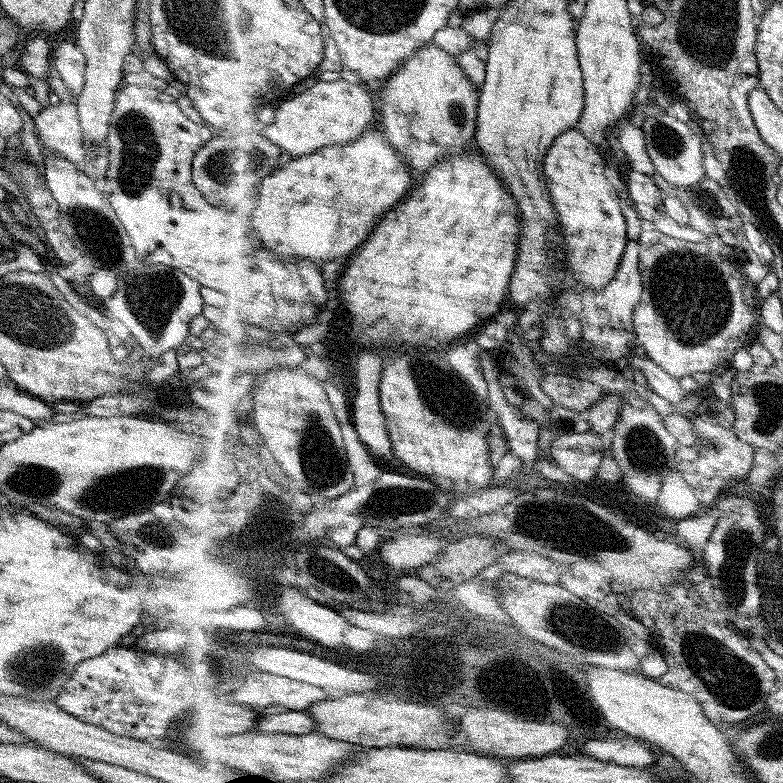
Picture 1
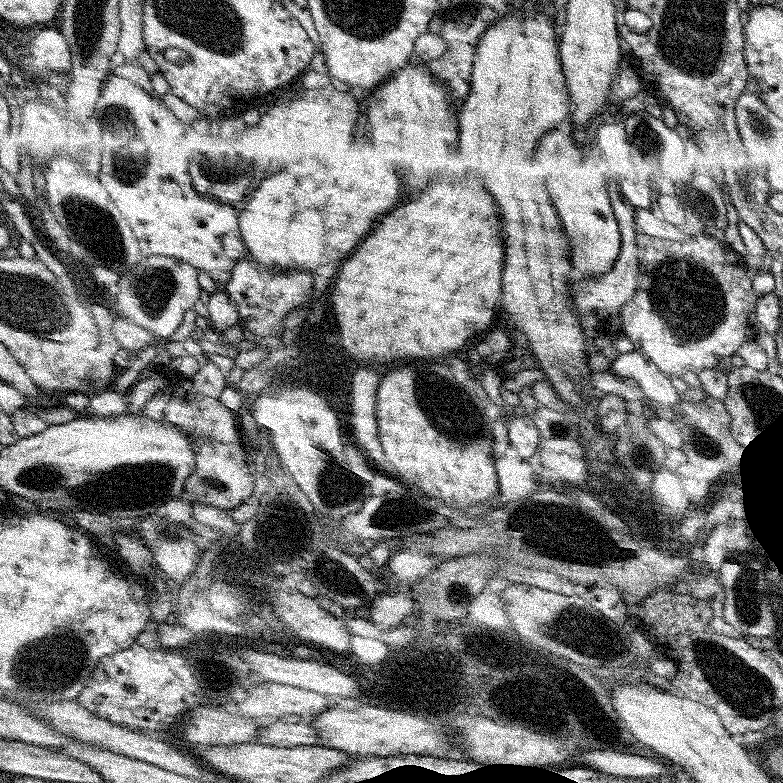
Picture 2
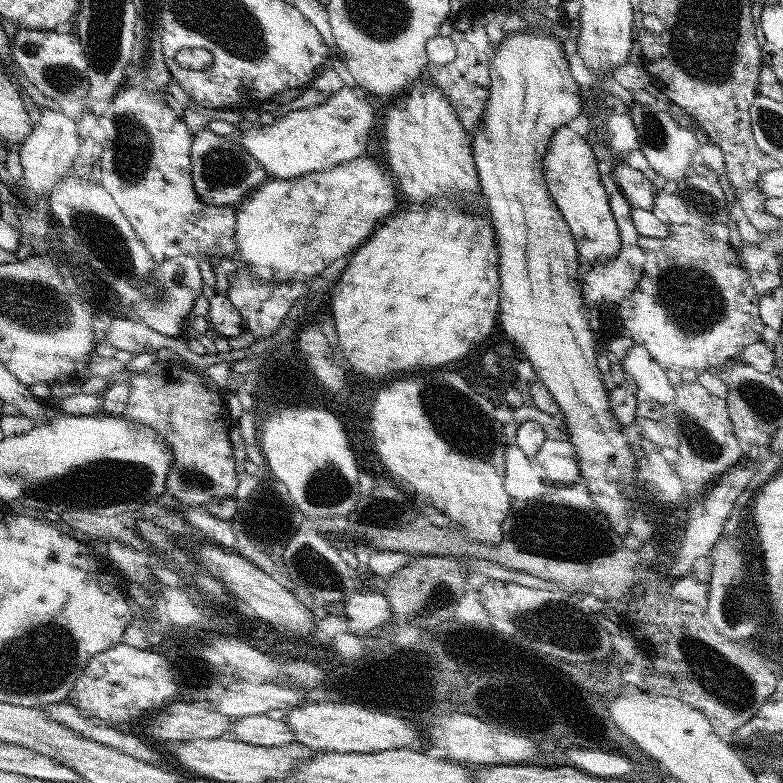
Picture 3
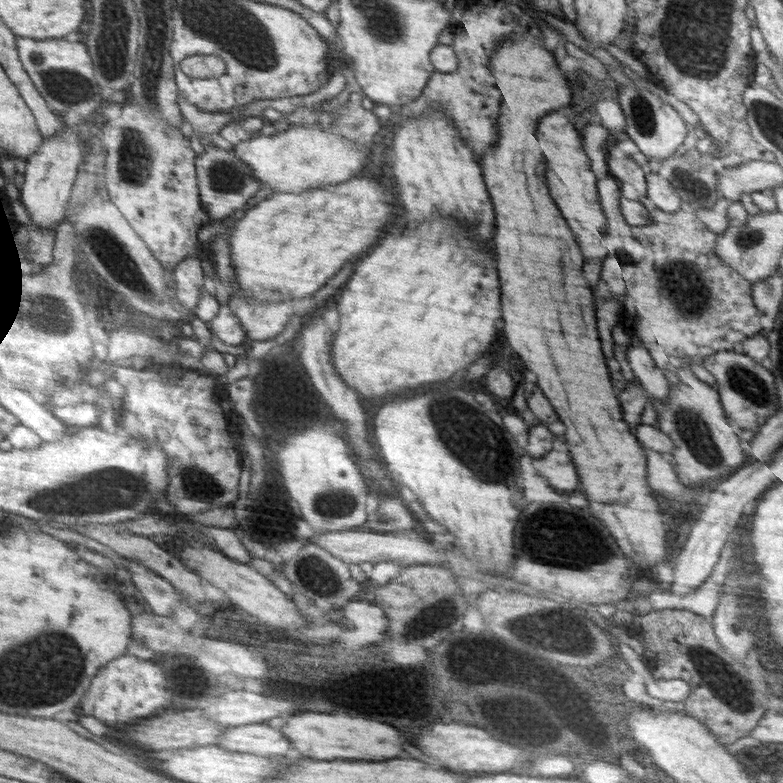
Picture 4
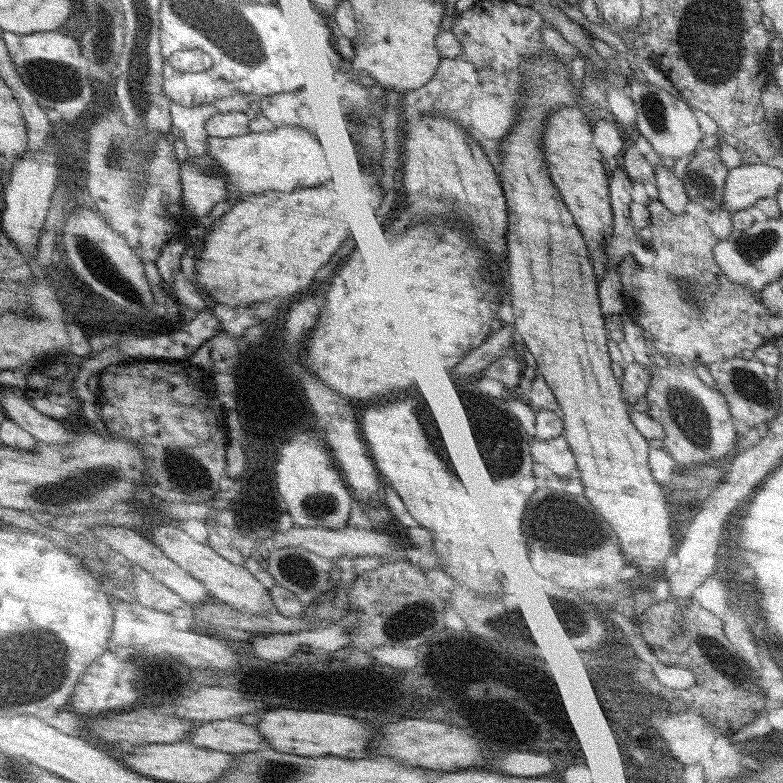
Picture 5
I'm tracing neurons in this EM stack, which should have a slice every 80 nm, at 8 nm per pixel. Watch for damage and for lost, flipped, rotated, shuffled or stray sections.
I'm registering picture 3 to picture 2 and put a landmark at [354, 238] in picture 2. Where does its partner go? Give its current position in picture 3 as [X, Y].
[357, 241]

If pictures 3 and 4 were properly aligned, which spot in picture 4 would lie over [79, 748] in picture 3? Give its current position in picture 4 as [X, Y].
[85, 757]

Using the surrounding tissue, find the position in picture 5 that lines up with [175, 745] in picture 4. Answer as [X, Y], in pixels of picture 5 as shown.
[157, 741]

